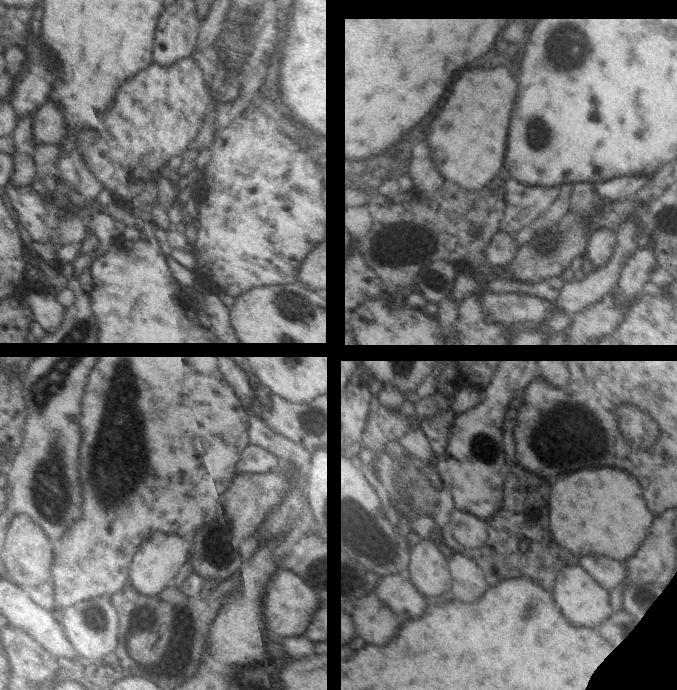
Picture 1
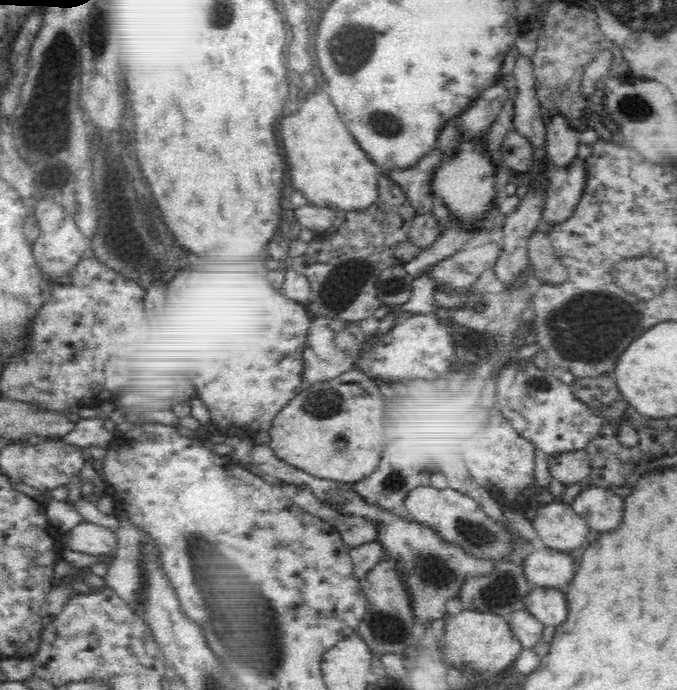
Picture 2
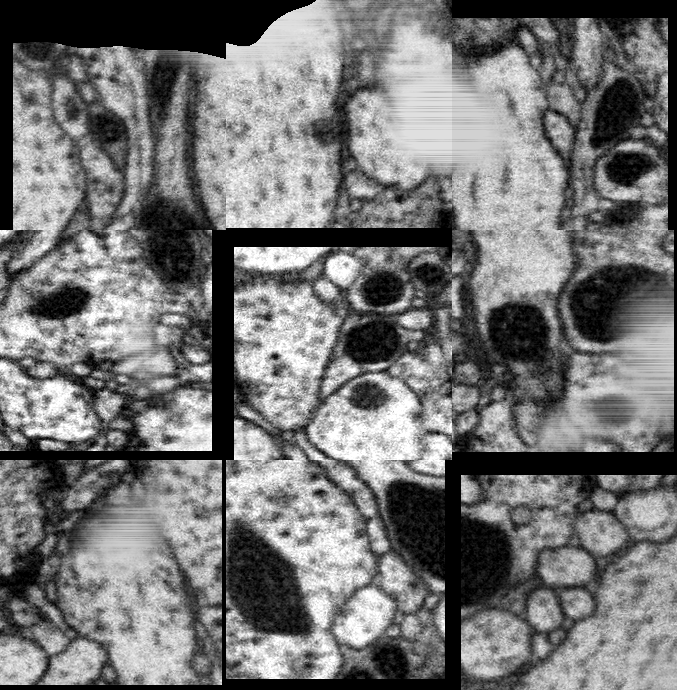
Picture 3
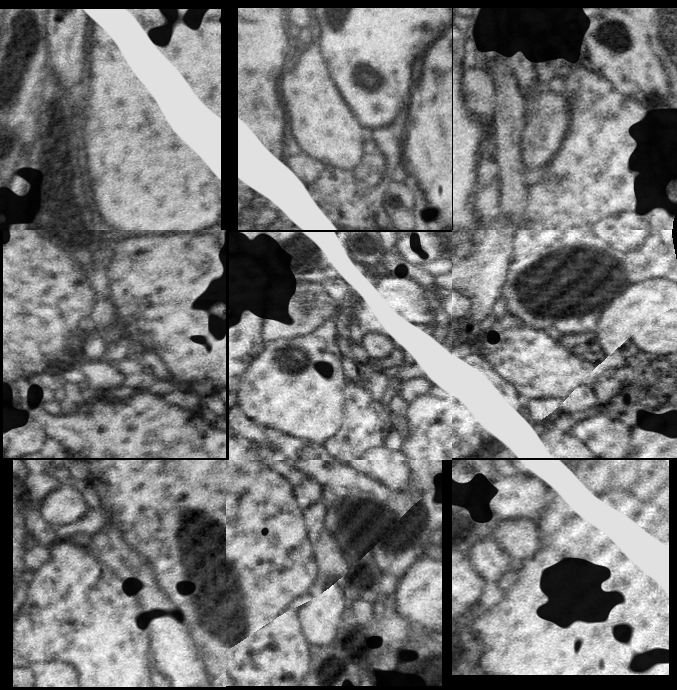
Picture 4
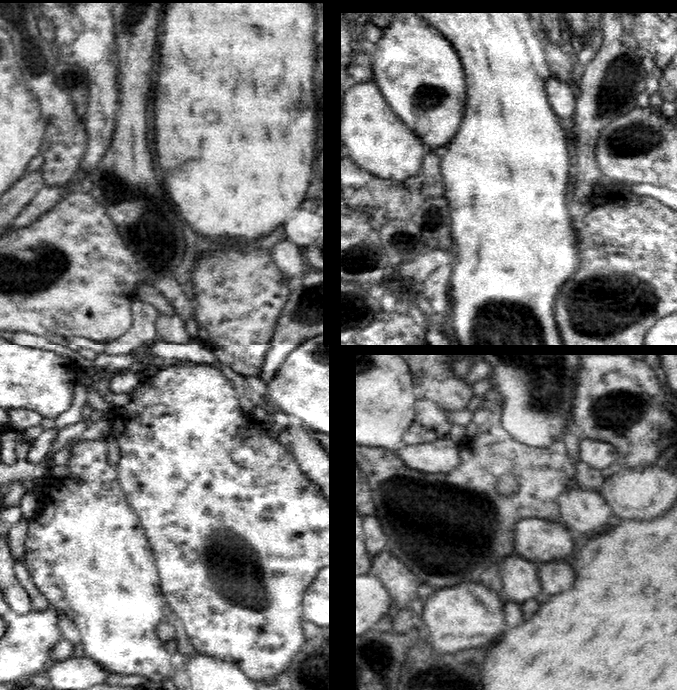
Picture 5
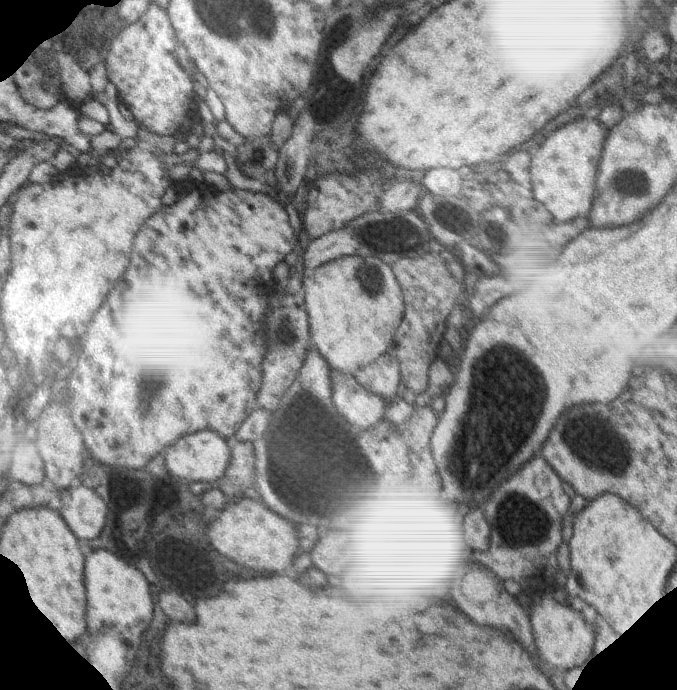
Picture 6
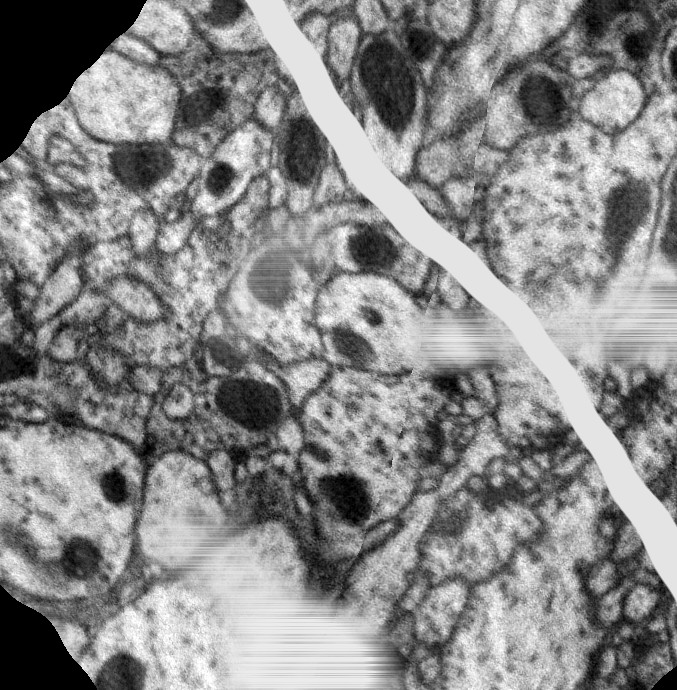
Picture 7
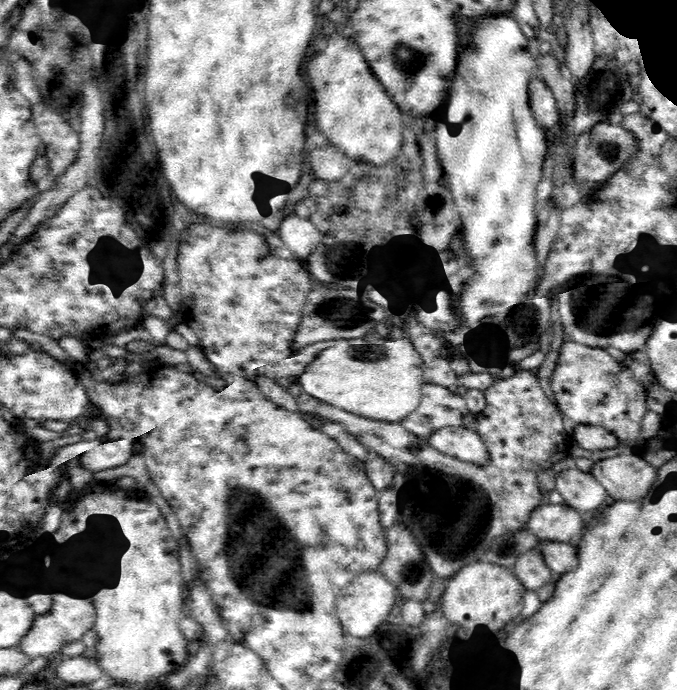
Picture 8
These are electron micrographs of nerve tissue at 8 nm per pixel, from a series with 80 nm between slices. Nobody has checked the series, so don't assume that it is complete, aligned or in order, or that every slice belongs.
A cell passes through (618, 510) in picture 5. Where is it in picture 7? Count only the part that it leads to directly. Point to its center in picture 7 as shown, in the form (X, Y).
(313, 36)

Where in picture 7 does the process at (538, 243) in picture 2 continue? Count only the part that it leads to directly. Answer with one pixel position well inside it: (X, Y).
(144, 226)

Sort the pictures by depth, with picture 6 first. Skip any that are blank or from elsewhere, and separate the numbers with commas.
6, 5, 3, 8, 4, 2, 1, 7

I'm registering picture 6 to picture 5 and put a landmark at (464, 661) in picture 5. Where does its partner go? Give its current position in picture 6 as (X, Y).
(228, 571)

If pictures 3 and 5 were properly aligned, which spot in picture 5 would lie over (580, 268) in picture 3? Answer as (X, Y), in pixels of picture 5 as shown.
(569, 270)

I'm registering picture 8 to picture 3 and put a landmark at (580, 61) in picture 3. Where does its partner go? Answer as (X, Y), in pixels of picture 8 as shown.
(570, 30)

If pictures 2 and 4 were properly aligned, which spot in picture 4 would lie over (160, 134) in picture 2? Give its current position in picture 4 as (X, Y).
(114, 111)

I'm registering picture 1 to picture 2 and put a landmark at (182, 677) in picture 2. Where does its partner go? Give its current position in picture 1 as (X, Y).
(30, 468)

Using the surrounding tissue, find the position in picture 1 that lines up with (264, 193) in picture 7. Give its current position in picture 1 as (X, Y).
(434, 446)

